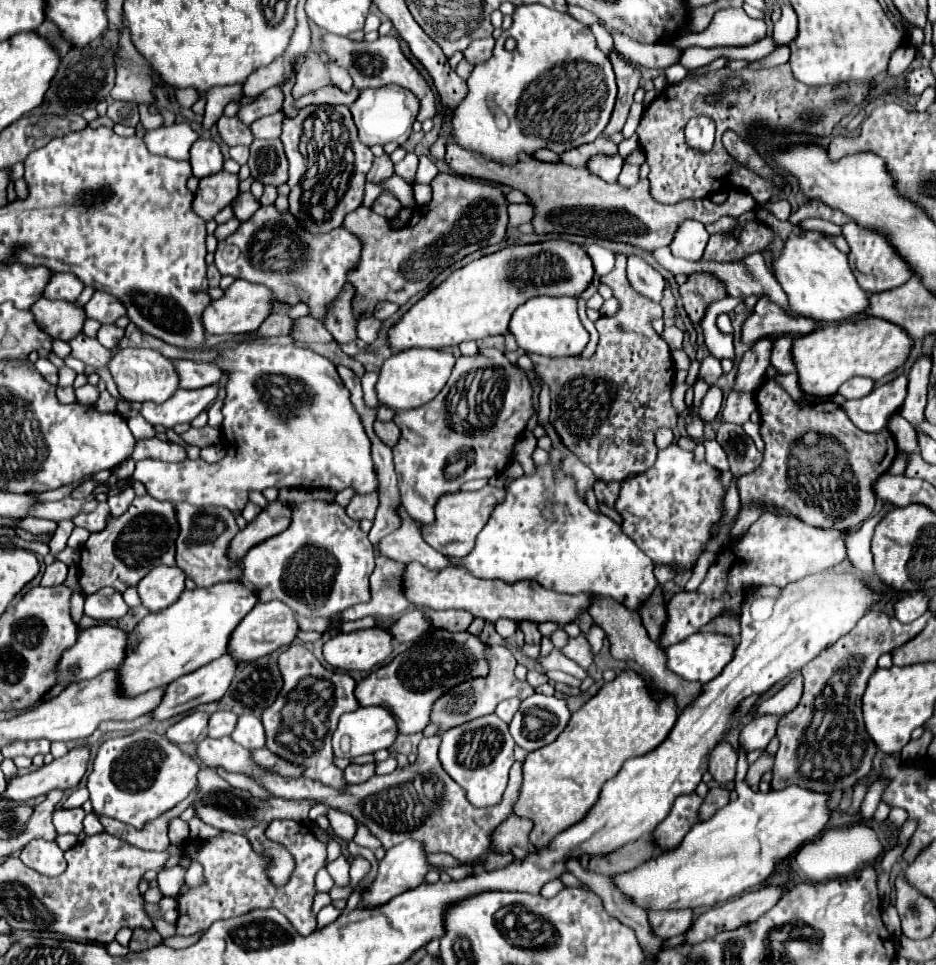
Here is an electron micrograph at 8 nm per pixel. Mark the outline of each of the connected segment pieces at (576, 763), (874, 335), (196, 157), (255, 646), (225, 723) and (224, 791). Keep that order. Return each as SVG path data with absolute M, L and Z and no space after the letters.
M631 668L619 672L613 682L603 684L603 688L571 716L569 726L565 726L559 738L553 744L531 752L523 764L525 780L521 786L521 796L515 804L515 814L533 820L533 830L529 834L531 842L537 848L547 848L559 832L567 830L575 822L581 822L597 802L601 786L621 770L627 758L655 750L669 736L677 716L679 710L673 694L665 694L663 698L655 700L647 682Z
M857 318L841 324L827 324L819 330L801 336L793 346L793 362L797 366L801 388L807 394L821 398L837 394L839 386L855 376L881 380L883 376L901 368L913 348L913 338L897 324L883 318Z
M199 138L191 146L191 160L189 162L193 168L193 176L197 176L197 178L217 174L223 168L223 154L221 154L219 144L213 140Z
M267 602L267 604L257 604L237 626L237 630L231 634L231 642L229 642L229 652L237 662L245 662L245 660L257 660L265 654L275 652L281 646L289 646L295 636L297 636L299 624L295 620L293 610L289 610L289 606L285 606L283 602Z
M215 712L209 718L209 728L207 734L211 738L221 738L221 736L229 736L233 732L237 724L237 714L233 712Z
M203 768L203 770L199 772L197 788L199 788L199 790L197 790L197 798L195 798L195 802L193 802L195 816L197 816L199 820L203 820L205 824L213 826L213 828L247 836L247 838L255 844L257 854L267 854L267 856L271 858L271 866L269 866L267 870L269 870L269 878L271 878L273 886L285 886L285 882L289 882L291 872L293 872L293 864L295 864L295 862L293 862L293 856L291 856L289 852L285 852L281 844L267 840L263 832L265 832L267 824L269 824L273 818L291 818L291 820L301 822L301 824L311 824L311 822L307 820L307 812L313 808L313 802L289 802L289 800L283 800L283 798L277 798L277 796L271 796L269 800L253 798L249 792L237 790L237 788L233 788L231 784L227 784L227 782L225 782L215 770L211 770L211 768Z

